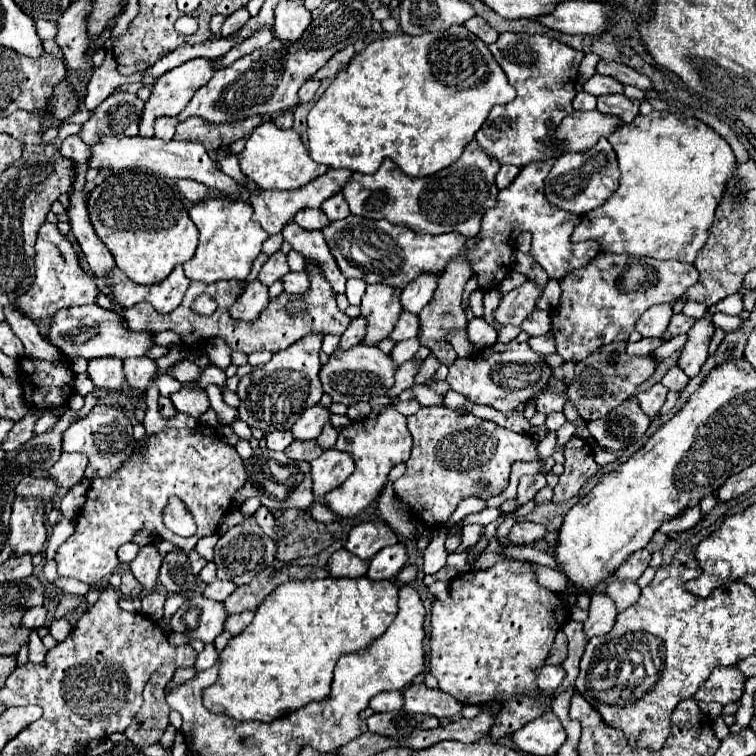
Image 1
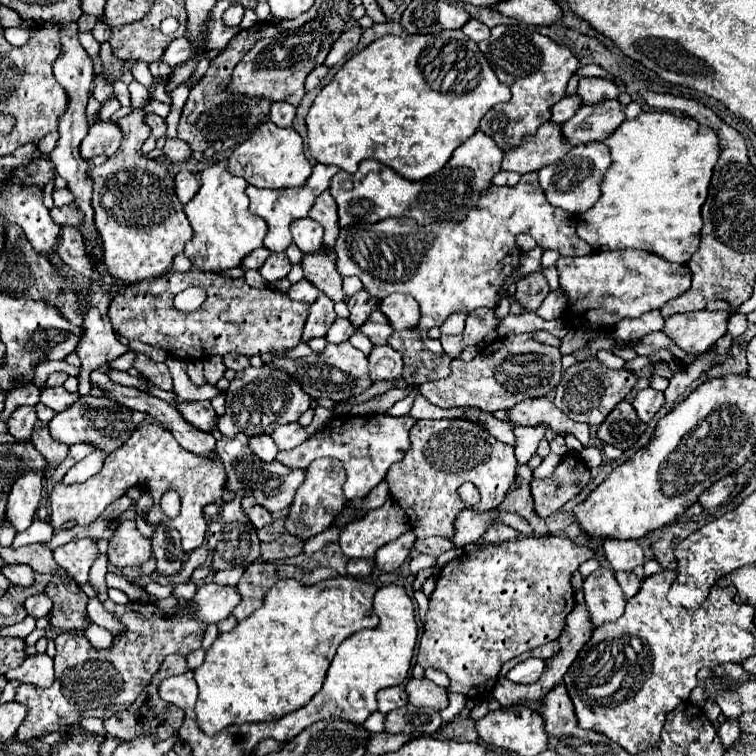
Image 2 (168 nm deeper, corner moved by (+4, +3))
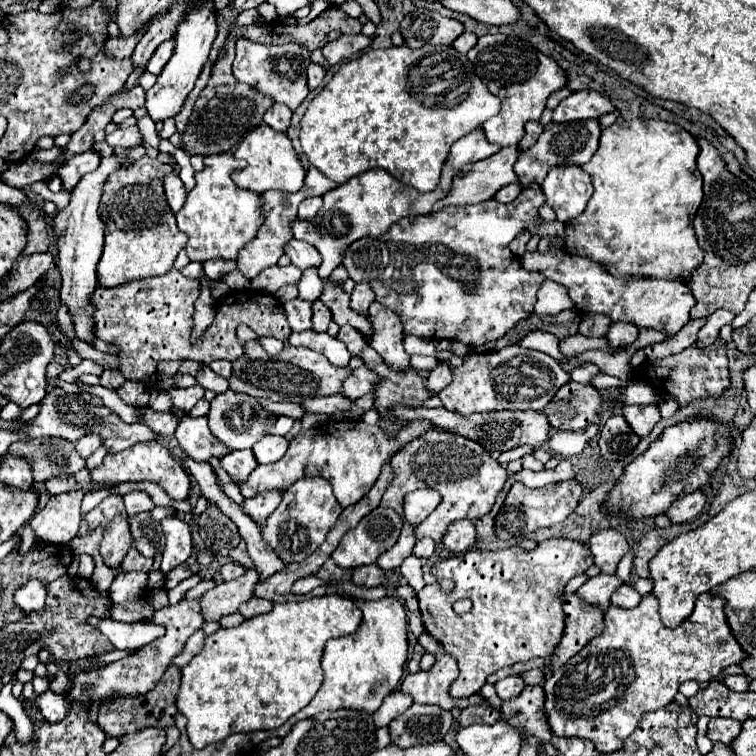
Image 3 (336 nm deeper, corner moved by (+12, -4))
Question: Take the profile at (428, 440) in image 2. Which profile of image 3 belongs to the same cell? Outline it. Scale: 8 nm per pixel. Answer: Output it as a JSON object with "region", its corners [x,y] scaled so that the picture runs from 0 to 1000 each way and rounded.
{"region":[[[566,569],[556,579],[548,579],[534,593],[529,593],[516,606],[516,616],[519,616],[521,632],[513,640],[503,669],[521,672],[529,683],[534,683],[532,664],[542,648],[571,646],[585,653],[585,664],[579,667],[579,672],[561,690],[548,696],[550,714],[569,712],[577,717],[577,728],[585,728],[587,706],[598,690],[614,688],[614,685],[632,688],[632,685],[643,683],[651,675],[656,656],[661,653],[661,648],[672,632],[672,622],[664,619],[640,595],[640,590],[635,590],[632,585],[627,585],[622,579],[595,574],[595,571],[577,571],[577,569]]]}

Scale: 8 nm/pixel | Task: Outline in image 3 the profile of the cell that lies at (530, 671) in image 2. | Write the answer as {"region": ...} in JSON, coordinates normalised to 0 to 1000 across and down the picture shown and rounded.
{"region":[[[677,892],[677,894],[669,894],[667,899],[659,899],[656,902],[656,915],[661,921],[664,929],[669,929],[672,923],[683,923],[683,918],[688,918],[693,913],[696,902],[690,899],[688,892]]]}

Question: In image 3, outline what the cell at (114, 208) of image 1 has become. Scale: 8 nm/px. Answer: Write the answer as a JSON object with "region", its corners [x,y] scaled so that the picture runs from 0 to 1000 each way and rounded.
{"region":[[[196,206],[175,214],[169,222],[151,225],[138,241],[132,265],[132,288],[140,299],[138,333],[130,347],[130,373],[138,381],[151,381],[172,370],[220,362],[243,328],[246,310],[235,304],[230,280],[225,278],[214,238],[228,230],[225,217],[214,217]]]}

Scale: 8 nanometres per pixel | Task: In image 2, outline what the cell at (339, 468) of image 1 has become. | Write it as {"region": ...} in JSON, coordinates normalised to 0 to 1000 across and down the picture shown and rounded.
{"region":[[[429,604],[429,607],[418,607],[413,610],[413,615],[405,620],[405,631],[402,631],[402,639],[394,644],[392,649],[392,657],[386,663],[386,671],[381,676],[381,684],[378,684],[378,702],[397,713],[397,716],[407,716],[413,713],[415,708],[431,702],[439,697],[444,681],[455,673],[458,668],[458,657],[452,652],[452,642],[455,642],[455,634],[458,634],[458,626],[455,626],[455,618],[452,612],[447,612],[447,607],[437,607],[437,604]]]}

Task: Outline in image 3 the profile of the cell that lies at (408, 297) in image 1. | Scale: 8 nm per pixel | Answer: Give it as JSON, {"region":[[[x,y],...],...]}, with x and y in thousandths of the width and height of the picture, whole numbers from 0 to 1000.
{"region":[[[492,399],[487,410],[487,426],[492,431],[489,455],[495,463],[521,484],[521,489],[537,489],[542,484],[542,471],[534,466],[534,434],[529,418],[500,399]]]}

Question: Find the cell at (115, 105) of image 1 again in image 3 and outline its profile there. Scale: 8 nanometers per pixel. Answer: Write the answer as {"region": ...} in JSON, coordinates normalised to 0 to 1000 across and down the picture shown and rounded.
{"region":[[[124,196],[114,198],[108,204],[101,204],[93,212],[87,212],[85,220],[79,222],[79,238],[85,243],[85,251],[95,251],[101,246],[101,241],[111,230],[127,225],[130,217],[132,217],[132,204]]]}

